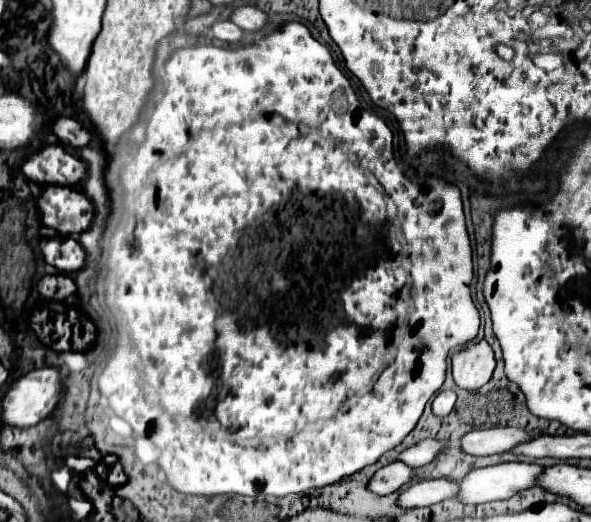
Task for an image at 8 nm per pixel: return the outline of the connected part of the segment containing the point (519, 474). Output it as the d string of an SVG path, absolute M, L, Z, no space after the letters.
M501 463L473 469L461 479L461 491L457 499L469 505L509 499L515 493L535 487L543 471L545 469L541 465L531 463Z

